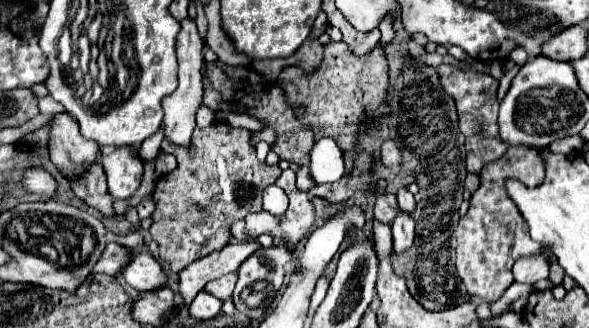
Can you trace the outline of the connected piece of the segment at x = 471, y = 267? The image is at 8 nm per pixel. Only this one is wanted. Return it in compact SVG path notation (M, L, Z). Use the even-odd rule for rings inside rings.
M510 147L500 159L488 163L480 171L480 187L470 199L470 209L460 217L456 227L456 271L466 291L488 303L494 303L504 295L508 285L514 281L512 265L520 257L538 255L542 245L532 241L528 235L528 225L522 219L516 205L508 199L504 189L504 179L520 179L528 187L536 187L544 179L544 161L534 147Z

